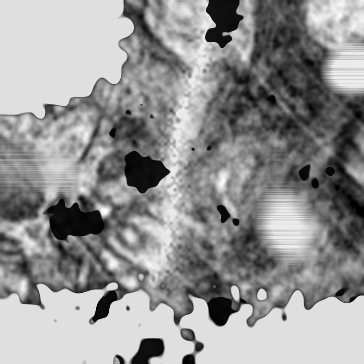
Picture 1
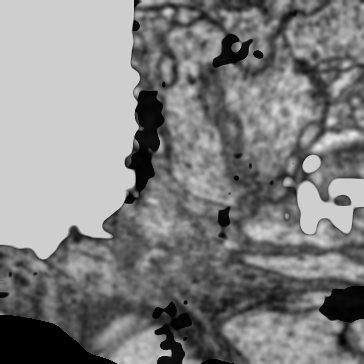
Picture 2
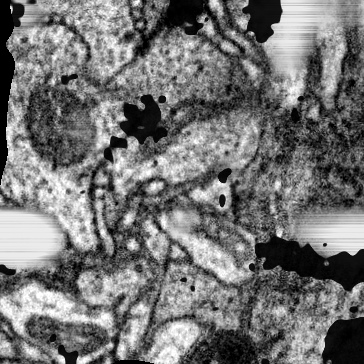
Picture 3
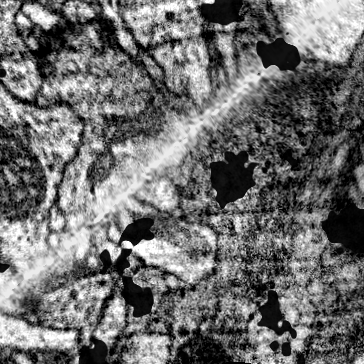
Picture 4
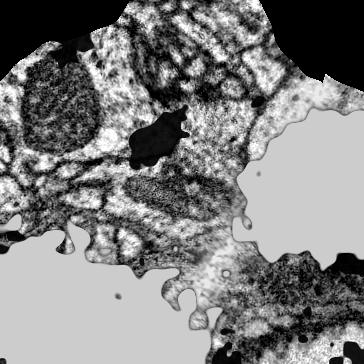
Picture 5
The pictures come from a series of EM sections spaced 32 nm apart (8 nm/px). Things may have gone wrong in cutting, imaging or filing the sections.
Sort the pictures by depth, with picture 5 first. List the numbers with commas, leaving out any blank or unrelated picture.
5, 1, 4, 2, 3

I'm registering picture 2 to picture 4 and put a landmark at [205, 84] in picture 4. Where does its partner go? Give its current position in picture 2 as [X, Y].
[261, 238]

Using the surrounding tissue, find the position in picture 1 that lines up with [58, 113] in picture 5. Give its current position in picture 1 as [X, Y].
[9, 182]

